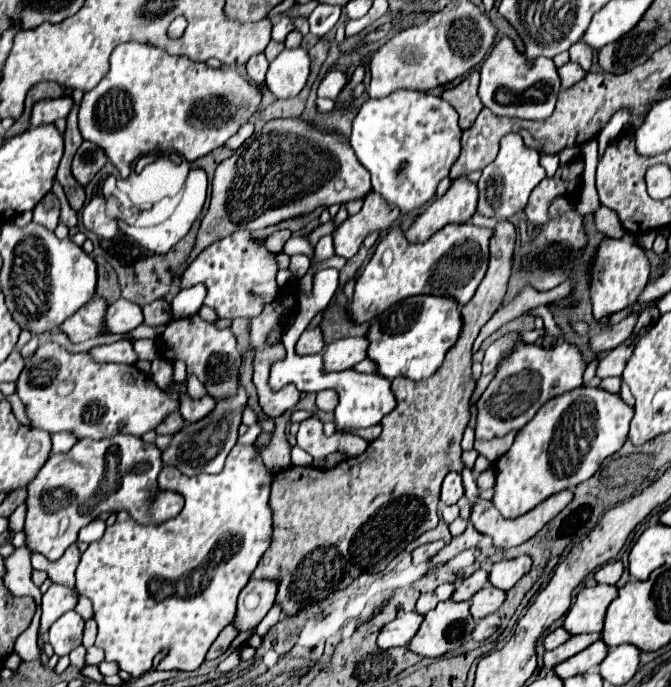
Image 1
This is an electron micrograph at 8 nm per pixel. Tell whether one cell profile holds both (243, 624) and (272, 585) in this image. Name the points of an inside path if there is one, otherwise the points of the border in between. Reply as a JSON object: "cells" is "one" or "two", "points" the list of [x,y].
{"cells":"one","points":[[255,614]]}

